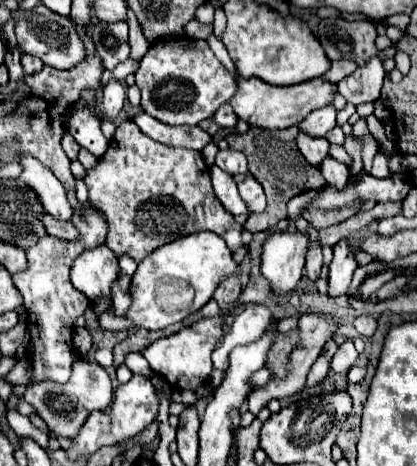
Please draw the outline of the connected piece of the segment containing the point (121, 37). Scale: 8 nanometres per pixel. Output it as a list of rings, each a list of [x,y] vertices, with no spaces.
[[[100,22],[98,26],[92,26],[92,40],[106,70],[114,70],[120,62],[124,62],[130,56],[126,22]]]

